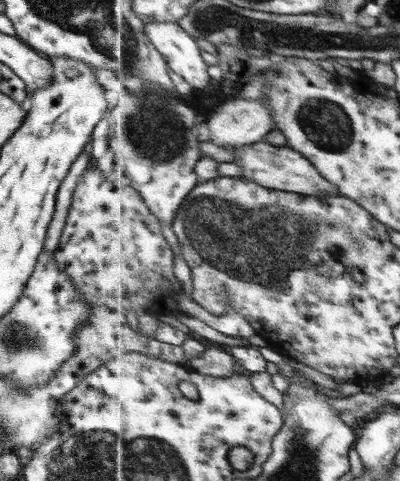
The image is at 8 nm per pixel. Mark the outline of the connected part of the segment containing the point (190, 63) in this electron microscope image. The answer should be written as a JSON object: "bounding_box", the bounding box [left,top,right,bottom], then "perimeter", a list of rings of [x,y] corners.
{"bounding_box":[147,22,212,88],"perimeter":[[[152,22],[147,25],[148,36],[152,42],[162,51],[167,58],[169,66],[183,77],[192,88],[206,88],[210,86],[212,76],[210,76],[210,66],[202,56],[200,44],[180,23],[174,22]]]}

